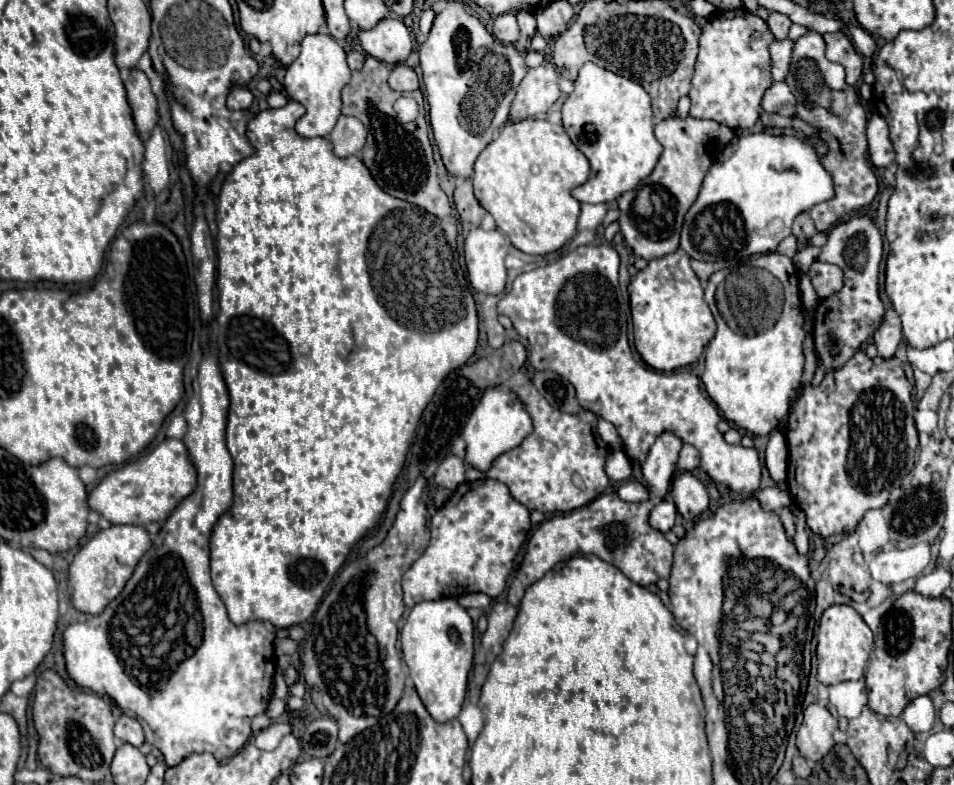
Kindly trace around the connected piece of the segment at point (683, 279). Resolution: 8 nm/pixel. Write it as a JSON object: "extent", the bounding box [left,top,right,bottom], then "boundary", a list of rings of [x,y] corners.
{"extent":[628,248,716,372],"boundary":[[[682,248],[658,260],[650,260],[648,266],[632,278],[628,292],[634,344],[648,366],[660,372],[672,372],[700,358],[704,346],[716,332],[716,322],[704,300],[700,280],[690,268],[690,256]]]}

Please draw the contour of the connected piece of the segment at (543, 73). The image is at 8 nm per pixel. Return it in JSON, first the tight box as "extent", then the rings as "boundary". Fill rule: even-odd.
{"extent":[510,60,560,120],"boundary":[[[544,60],[536,68],[528,68],[526,76],[522,78],[512,108],[510,120],[524,120],[544,114],[558,98],[560,98],[560,74],[556,68]]]}

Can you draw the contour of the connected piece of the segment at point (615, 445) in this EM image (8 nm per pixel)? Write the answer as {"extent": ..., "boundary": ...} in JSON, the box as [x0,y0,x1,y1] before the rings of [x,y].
{"extent":[597,417,623,450],"boundary":[[[598,417],[597,432],[612,450],[623,450],[622,440],[610,422]]]}

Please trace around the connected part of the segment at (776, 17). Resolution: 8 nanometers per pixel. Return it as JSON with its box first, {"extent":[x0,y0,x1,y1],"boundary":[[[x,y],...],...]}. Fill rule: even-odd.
{"extent":[768,12,792,40],"boundary":[[[772,12],[770,18],[768,18],[768,28],[770,28],[770,32],[774,34],[776,40],[786,40],[790,26],[792,26],[790,18],[780,14],[780,12]]]}

